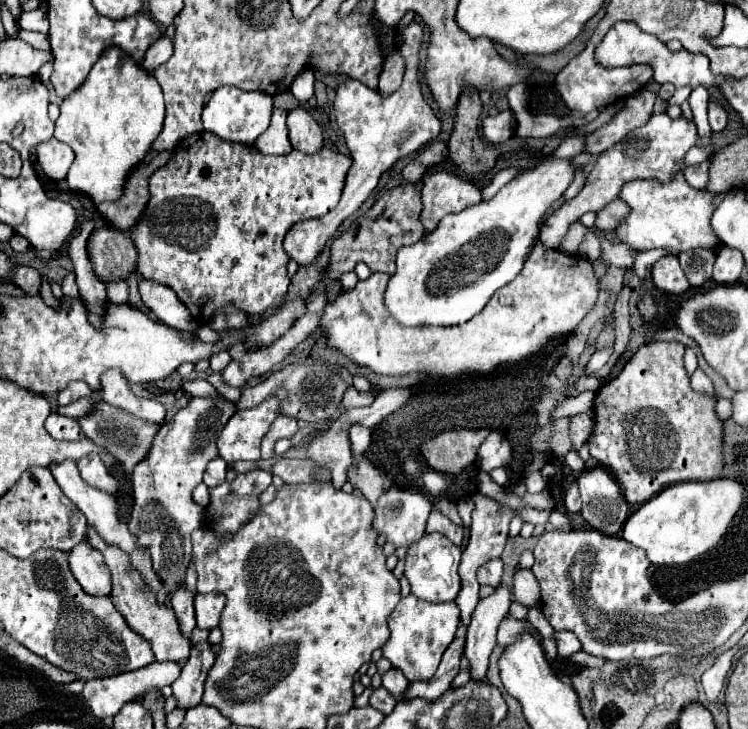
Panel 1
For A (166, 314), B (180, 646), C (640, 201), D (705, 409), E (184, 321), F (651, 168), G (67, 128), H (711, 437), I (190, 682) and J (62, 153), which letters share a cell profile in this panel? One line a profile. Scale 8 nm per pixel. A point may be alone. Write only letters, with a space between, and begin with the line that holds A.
A E
B
C
D H
F
G
I
J

